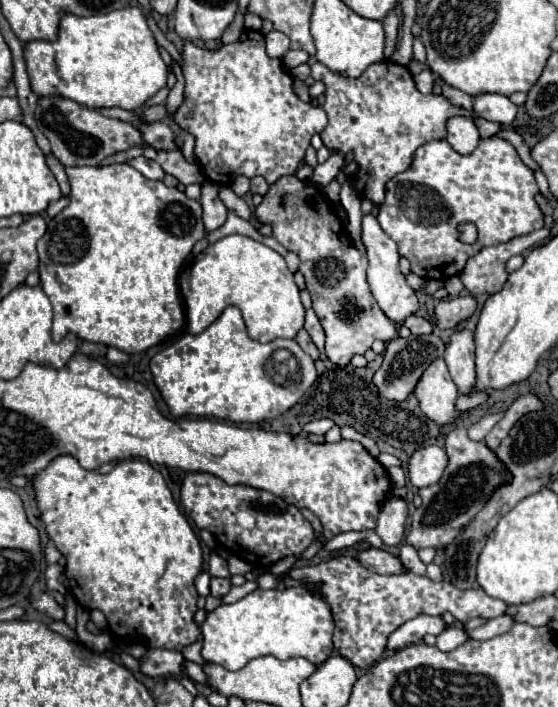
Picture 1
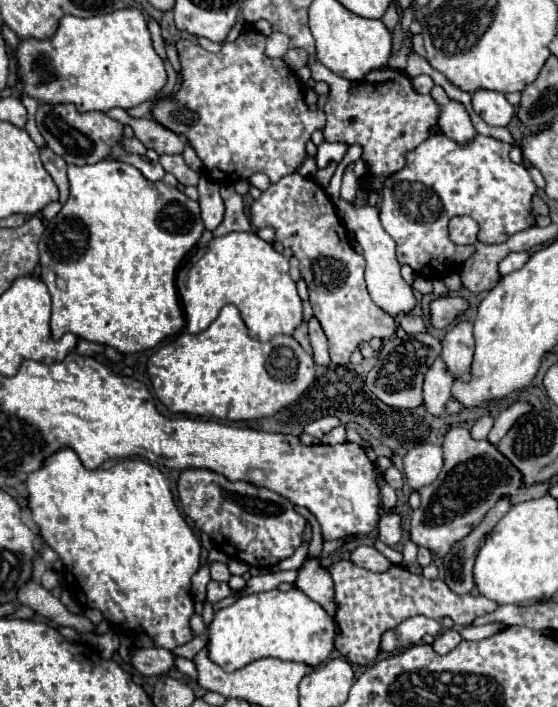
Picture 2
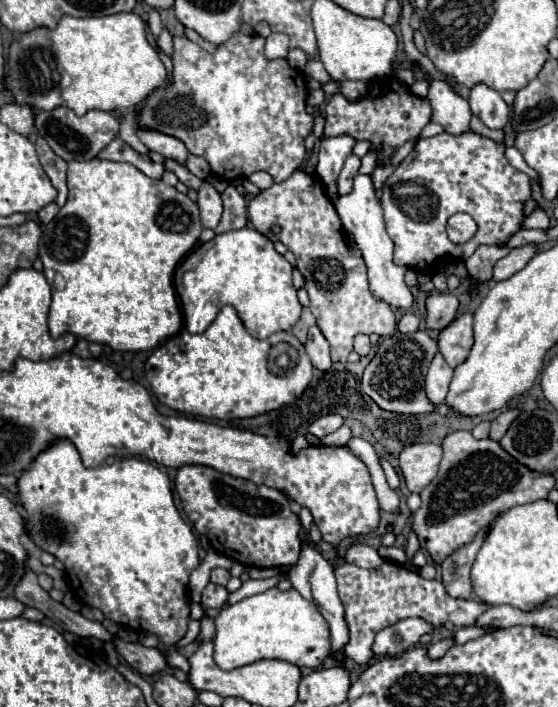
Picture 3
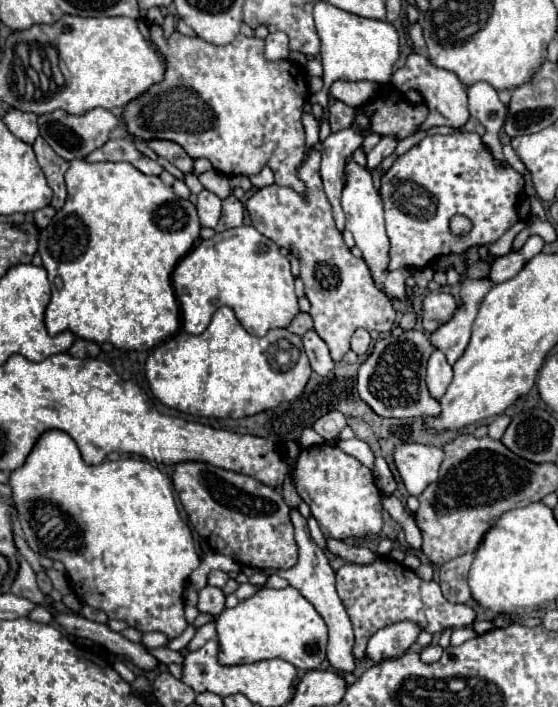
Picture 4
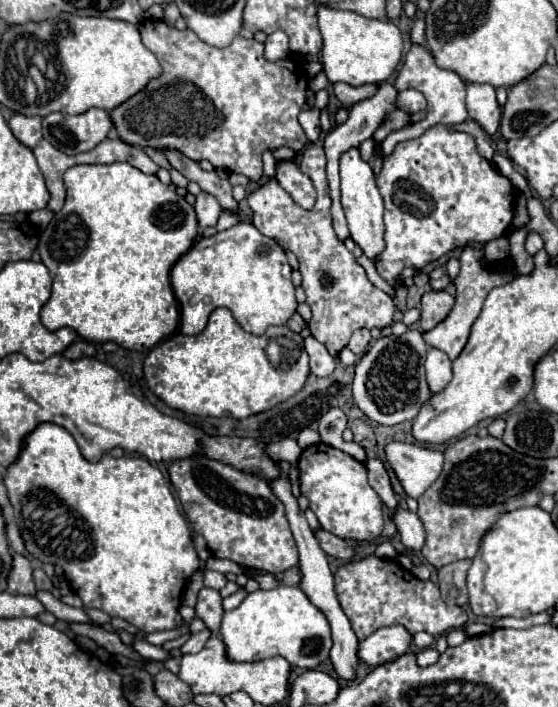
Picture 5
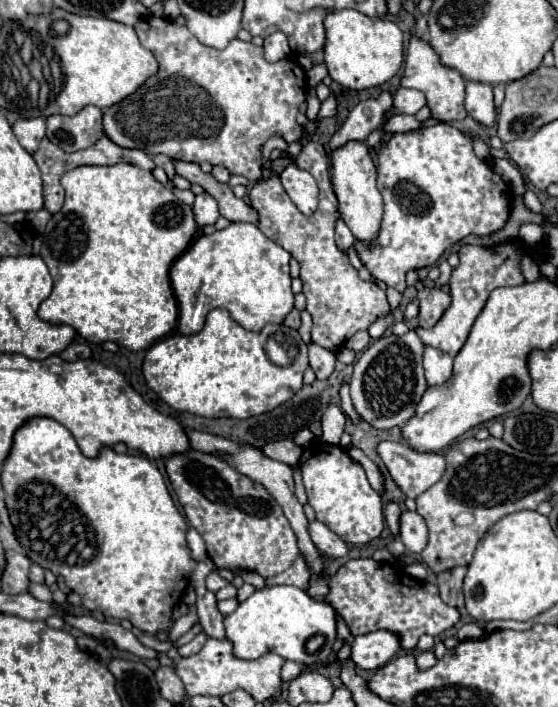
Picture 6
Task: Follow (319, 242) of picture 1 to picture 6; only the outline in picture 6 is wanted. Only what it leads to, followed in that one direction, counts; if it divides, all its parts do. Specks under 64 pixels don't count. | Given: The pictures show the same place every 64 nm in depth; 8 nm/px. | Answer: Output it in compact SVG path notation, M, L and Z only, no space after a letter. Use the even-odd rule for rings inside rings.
M306 140L300 154L292 156L302 170L308 170L320 188L320 204L312 216L304 216L290 196L284 192L280 178L274 174L270 178L262 178L248 192L252 208L260 214L258 228L284 250L288 250L300 264L300 280L304 284L306 310L312 316L312 340L314 344L334 352L338 350L352 334L358 330L366 330L378 316L388 312L388 300L382 288L374 282L360 280L356 268L348 262L348 256L340 252L334 244L334 226L340 218L338 202L330 184L330 166L328 156L322 144L314 140Z

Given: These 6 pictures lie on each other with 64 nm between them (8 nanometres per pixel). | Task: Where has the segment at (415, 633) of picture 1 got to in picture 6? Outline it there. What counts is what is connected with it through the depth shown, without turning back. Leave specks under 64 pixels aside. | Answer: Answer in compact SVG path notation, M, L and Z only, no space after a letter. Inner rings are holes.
M376 630L364 636L356 636L350 648L350 660L360 670L376 670L392 660L400 652L400 640L394 632Z

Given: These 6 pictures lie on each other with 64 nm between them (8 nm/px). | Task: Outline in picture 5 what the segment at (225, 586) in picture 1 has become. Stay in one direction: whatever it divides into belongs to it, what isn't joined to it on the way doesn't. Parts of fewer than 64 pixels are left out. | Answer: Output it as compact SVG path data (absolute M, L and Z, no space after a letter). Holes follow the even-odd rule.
M202 588L198 592L198 604L196 604L196 616L206 624L206 628L218 636L220 634L220 620L222 620L222 596L218 590Z

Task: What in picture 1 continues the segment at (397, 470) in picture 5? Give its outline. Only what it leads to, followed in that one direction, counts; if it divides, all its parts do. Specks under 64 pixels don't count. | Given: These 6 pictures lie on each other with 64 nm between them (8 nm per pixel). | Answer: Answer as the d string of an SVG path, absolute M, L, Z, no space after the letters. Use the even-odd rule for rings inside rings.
M440 446L420 448L408 460L408 478L416 488L432 486L440 480L446 464L448 464L448 456L444 448Z

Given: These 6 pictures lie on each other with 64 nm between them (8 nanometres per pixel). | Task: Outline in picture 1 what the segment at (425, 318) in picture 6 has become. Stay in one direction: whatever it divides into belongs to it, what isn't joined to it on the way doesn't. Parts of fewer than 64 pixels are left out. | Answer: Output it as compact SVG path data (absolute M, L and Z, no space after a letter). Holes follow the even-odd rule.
M454 296L450 300L440 300L434 306L436 326L438 328L456 328L462 320L472 316L476 310L476 300L472 296Z

